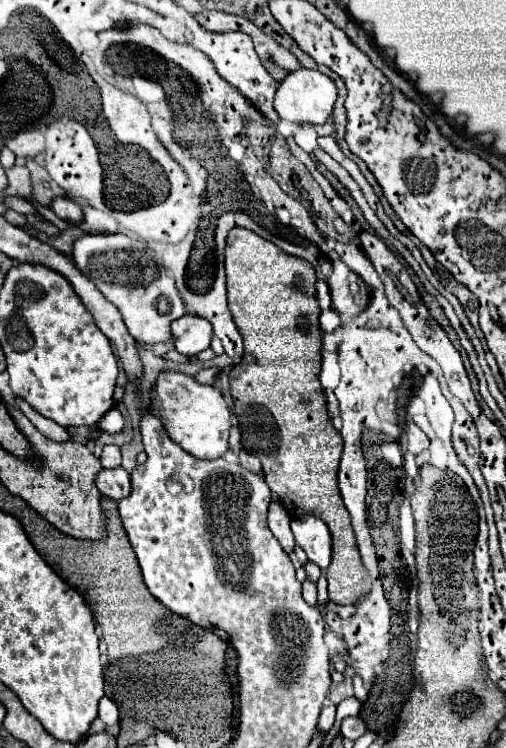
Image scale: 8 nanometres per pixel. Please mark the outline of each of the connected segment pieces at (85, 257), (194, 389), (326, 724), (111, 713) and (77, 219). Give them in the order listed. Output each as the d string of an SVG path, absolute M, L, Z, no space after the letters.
M88 234L74 242L74 262L112 302L128 328L140 344L168 342L170 322L184 316L184 304L176 290L174 278L168 276L166 268L158 264L142 240L130 238L126 234Z
M164 372L150 394L154 414L162 420L168 436L196 458L222 458L228 452L230 410L214 386L198 384L194 378Z
M326 702L324 708L322 708L322 714L320 714L320 720L318 720L318 728L328 732L334 724L334 716L336 716L336 704L332 702Z
M104 696L104 698L100 700L98 710L100 710L98 718L100 718L106 726L114 726L114 724L118 724L118 706L116 706L110 698Z
M56 198L56 200L52 200L50 208L52 208L54 214L56 214L60 220L64 220L64 222L80 224L80 222L84 220L82 208L80 208L76 202L72 202L70 198Z

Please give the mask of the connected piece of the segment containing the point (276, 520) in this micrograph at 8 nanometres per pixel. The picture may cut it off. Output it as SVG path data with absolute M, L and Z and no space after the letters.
M278 500L270 502L268 526L270 526L272 534L276 536L276 540L280 542L280 546L290 554L294 550L294 538L292 538L292 530L290 530L290 516Z

